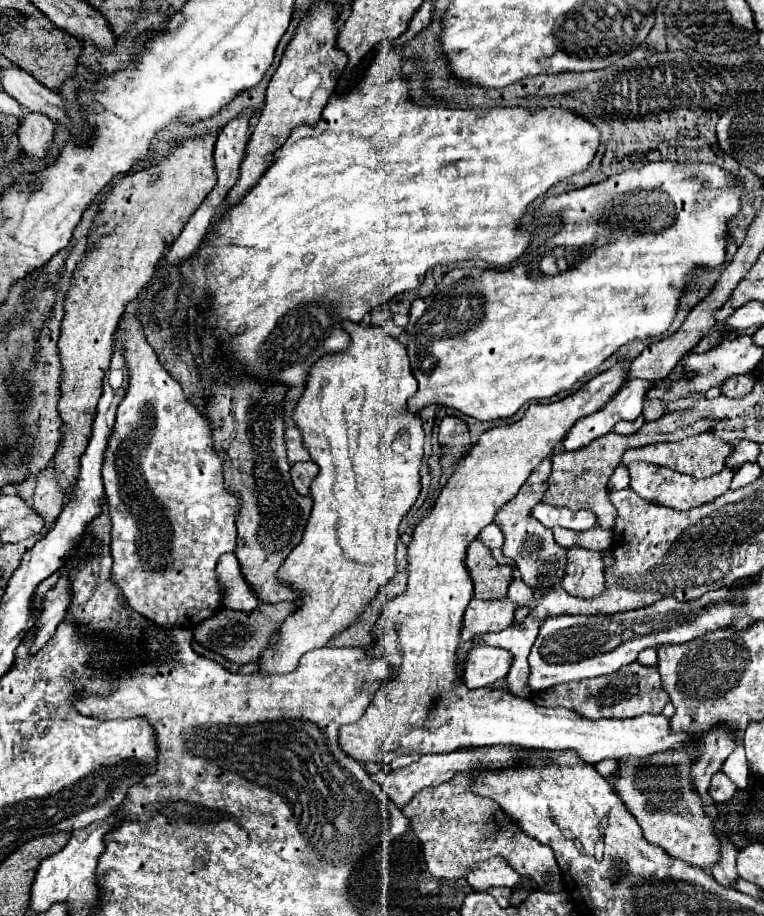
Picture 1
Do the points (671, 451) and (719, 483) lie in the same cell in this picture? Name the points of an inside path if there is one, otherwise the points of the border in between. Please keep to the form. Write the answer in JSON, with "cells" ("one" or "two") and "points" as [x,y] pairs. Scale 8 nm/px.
{"cells":"two","points":[[628,467],[632,462],[652,463],[689,474],[697,479],[710,478],[710,476],[721,472],[725,467]]}

